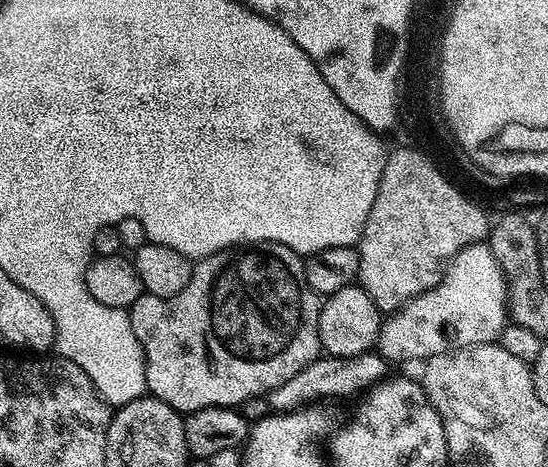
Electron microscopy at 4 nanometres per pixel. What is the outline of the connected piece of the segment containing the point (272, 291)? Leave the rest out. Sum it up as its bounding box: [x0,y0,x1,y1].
[127,243,322,413]

